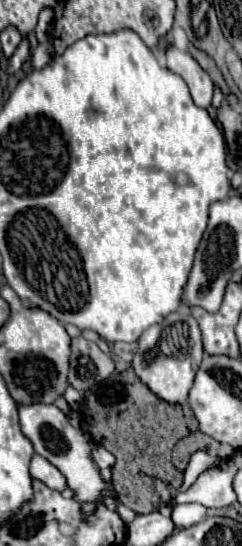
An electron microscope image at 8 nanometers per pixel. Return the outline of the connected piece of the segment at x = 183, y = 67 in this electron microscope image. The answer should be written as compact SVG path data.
M167 46L165 58L167 58L167 68L179 74L187 82L195 104L207 108L213 96L213 80L209 78L209 74L197 64L197 60L191 54L179 50L177 46Z

